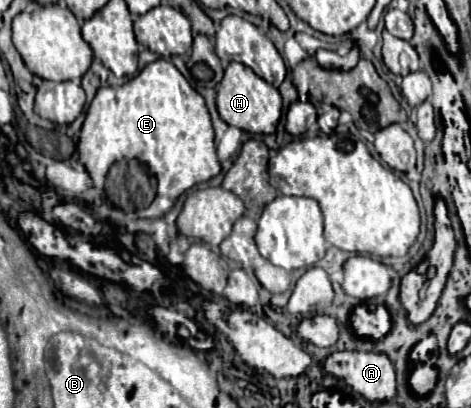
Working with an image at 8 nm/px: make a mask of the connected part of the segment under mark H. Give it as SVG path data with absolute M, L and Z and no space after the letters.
M231 61L217 89L217 109L227 125L239 127L241 131L249 131L255 135L267 135L275 131L281 119L281 95L273 85L257 77L247 65Z

